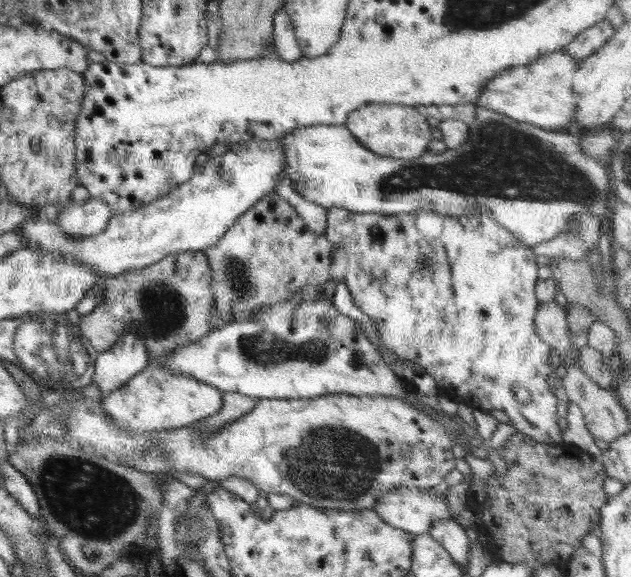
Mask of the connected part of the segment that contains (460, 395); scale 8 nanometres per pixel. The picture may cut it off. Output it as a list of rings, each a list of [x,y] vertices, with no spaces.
[[[330,207],[327,209],[327,227],[325,228],[325,234],[323,235],[328,242],[332,245],[334,250],[338,249],[340,246],[344,248],[347,257],[348,257],[348,271],[346,273],[346,277],[344,279],[345,283],[348,285],[348,290],[350,291],[350,294],[353,298],[353,303],[360,308],[360,310],[370,318],[370,320],[373,320],[373,323],[375,324],[375,327],[377,328],[377,334],[379,338],[379,342],[385,346],[385,348],[389,348],[396,356],[399,356],[399,358],[411,365],[417,365],[419,364],[424,368],[424,372],[426,374],[430,374],[432,378],[434,378],[438,388],[440,391],[444,392],[448,395],[452,400],[456,400],[456,402],[463,402],[465,404],[470,405],[473,409],[478,408],[484,411],[488,410],[502,410],[508,418],[510,418],[510,424],[514,426],[514,428],[517,429],[518,432],[522,432],[522,434],[527,434],[528,437],[534,439],[534,441],[541,443],[541,444],[548,444],[548,445],[556,445],[560,444],[562,442],[562,431],[560,431],[560,427],[558,427],[558,418],[559,416],[556,415],[557,413],[557,405],[559,404],[559,400],[556,398],[556,395],[554,395],[554,392],[552,392],[548,377],[549,374],[553,372],[554,368],[549,364],[548,357],[549,352],[552,350],[551,346],[549,344],[546,344],[537,334],[535,329],[535,314],[537,311],[537,308],[539,307],[539,300],[538,297],[535,295],[535,282],[538,280],[538,264],[536,263],[536,257],[537,255],[534,254],[534,251],[531,250],[531,248],[528,248],[528,246],[522,246],[520,242],[516,242],[515,236],[508,230],[504,229],[502,225],[499,224],[499,222],[496,222],[489,213],[488,209],[480,211],[476,211],[474,214],[470,215],[458,215],[455,217],[450,216],[443,216],[439,217],[437,214],[434,214],[430,211],[426,211],[423,209],[418,209],[409,213],[396,213],[396,214],[384,214],[384,213],[355,213],[351,210],[346,210],[343,208],[338,207]]]

